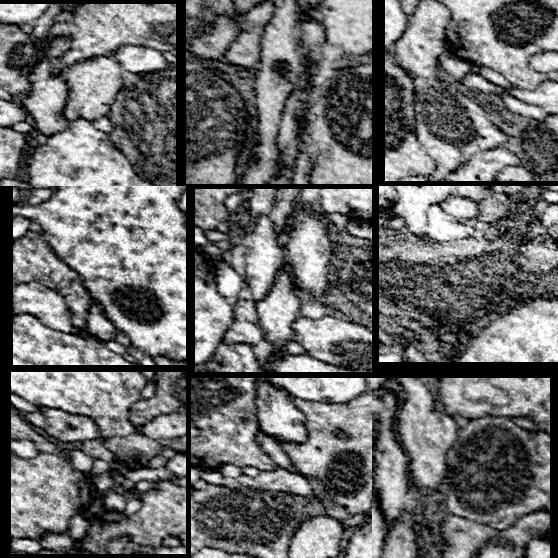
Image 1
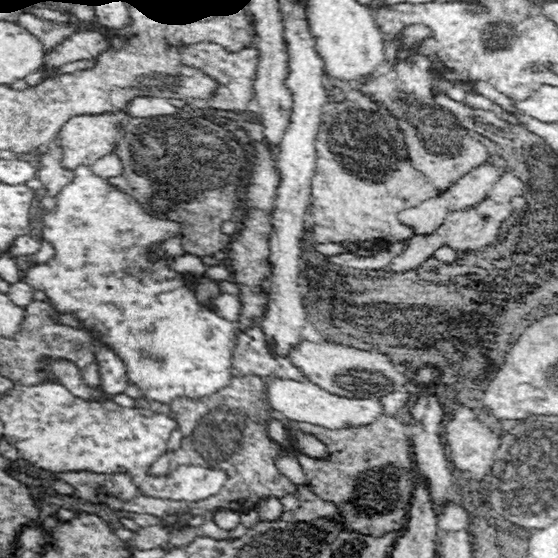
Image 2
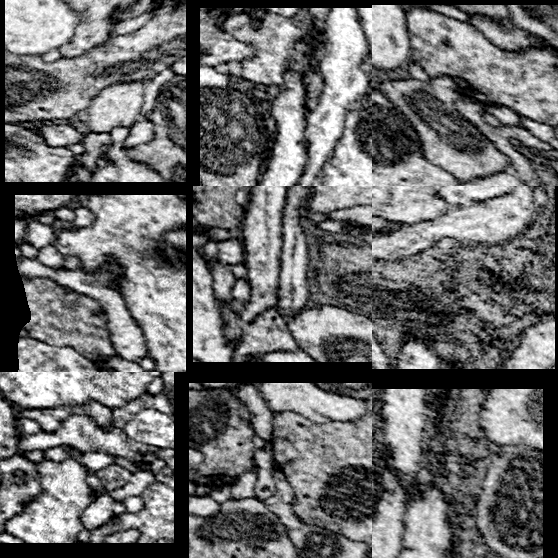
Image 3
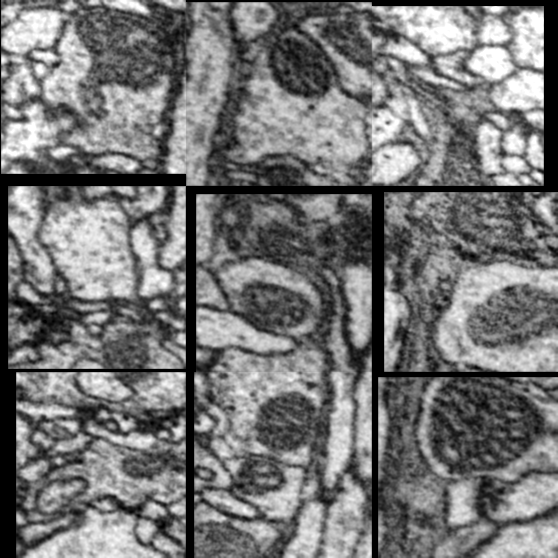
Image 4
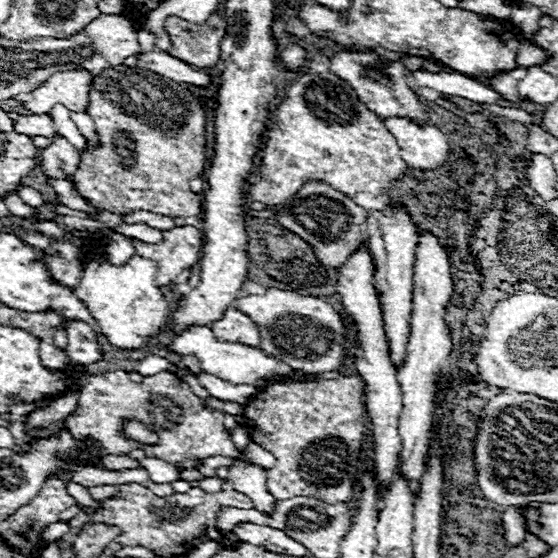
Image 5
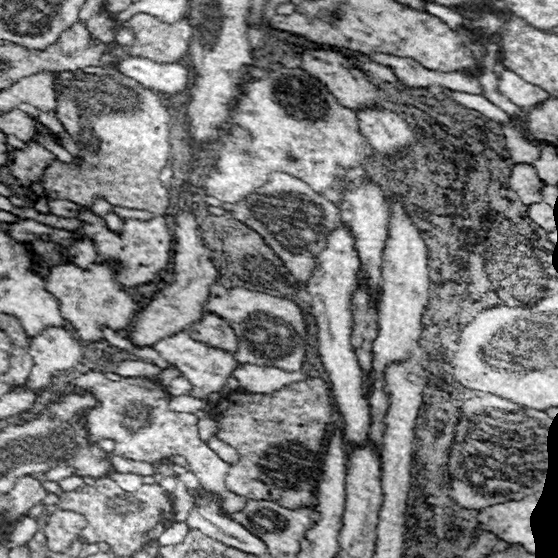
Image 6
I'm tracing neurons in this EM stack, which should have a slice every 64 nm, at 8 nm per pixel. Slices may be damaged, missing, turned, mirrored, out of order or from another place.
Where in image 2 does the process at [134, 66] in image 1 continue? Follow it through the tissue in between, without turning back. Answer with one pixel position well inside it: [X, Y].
[145, 107]

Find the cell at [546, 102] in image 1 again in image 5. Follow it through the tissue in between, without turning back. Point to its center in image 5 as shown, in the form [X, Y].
[541, 88]

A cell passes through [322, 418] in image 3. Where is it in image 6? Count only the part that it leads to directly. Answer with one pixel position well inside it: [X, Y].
[208, 368]

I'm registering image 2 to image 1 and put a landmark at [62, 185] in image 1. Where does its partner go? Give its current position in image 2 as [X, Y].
[73, 234]

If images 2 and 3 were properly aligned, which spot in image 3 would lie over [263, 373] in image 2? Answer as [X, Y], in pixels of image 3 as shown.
[270, 348]

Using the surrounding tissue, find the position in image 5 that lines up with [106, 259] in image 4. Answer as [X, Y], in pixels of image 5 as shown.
[142, 311]

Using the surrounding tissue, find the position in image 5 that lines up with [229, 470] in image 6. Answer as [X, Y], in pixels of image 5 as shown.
[270, 474]

